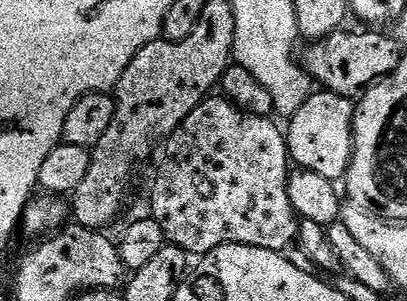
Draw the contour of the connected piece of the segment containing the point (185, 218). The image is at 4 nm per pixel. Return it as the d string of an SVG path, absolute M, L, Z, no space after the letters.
M209 96L200 102L198 108L194 108L194 112L190 112L190 116L186 116L186 120L182 120L179 128L168 135L163 143L163 146L165 145L164 155L160 158L160 167L156 170L156 179L152 182L152 210L150 210L150 217L158 224L162 224L165 243L182 248L185 254L189 256L203 256L225 244L229 246L253 246L254 248L269 250L275 254L286 255L290 260L290 264L294 264L294 268L298 268L307 274L313 273L314 267L310 260L303 255L300 249L293 248L297 245L298 215L296 209L290 204L290 192L288 191L290 147L285 131L283 129L279 130L271 122L273 120L271 117L263 114L247 114L246 111L239 110L233 102L229 102L227 97L216 97Z

